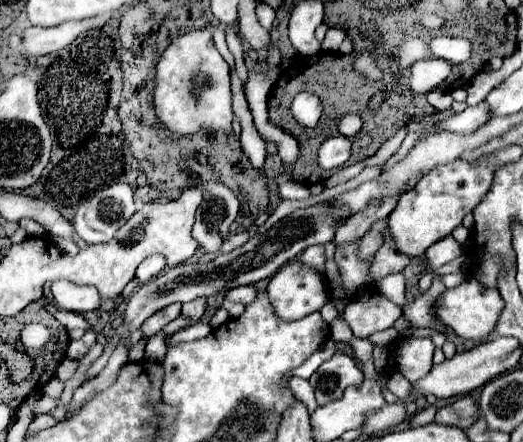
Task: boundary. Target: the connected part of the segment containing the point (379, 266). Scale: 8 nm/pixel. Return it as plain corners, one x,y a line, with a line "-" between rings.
390,231
384,233
384,247
380,247
380,251
376,253
370,273
368,273
368,281
370,283
378,283
382,277
390,275
390,273
400,273
406,265
426,265
426,259
404,259
404,255
396,255
396,251
392,251
392,243
390,243

